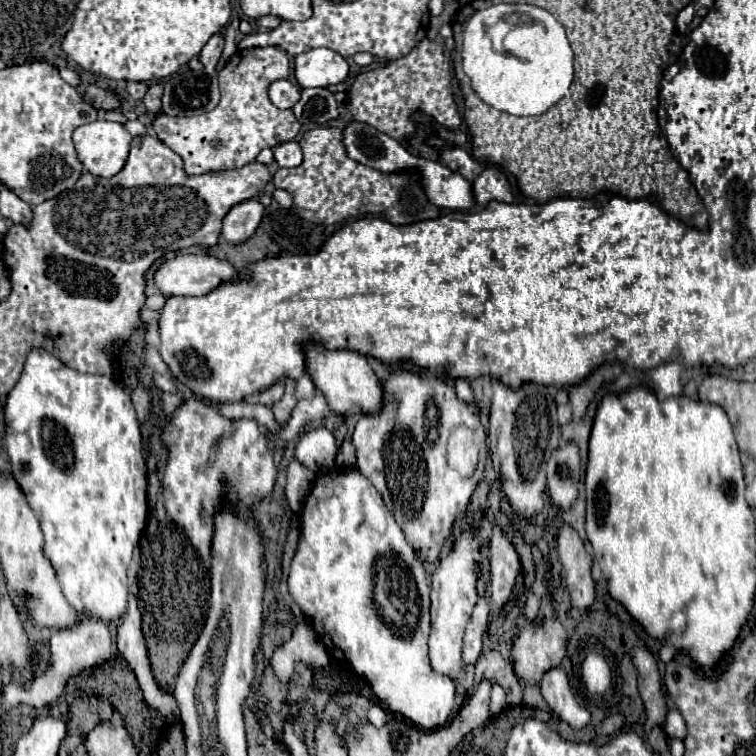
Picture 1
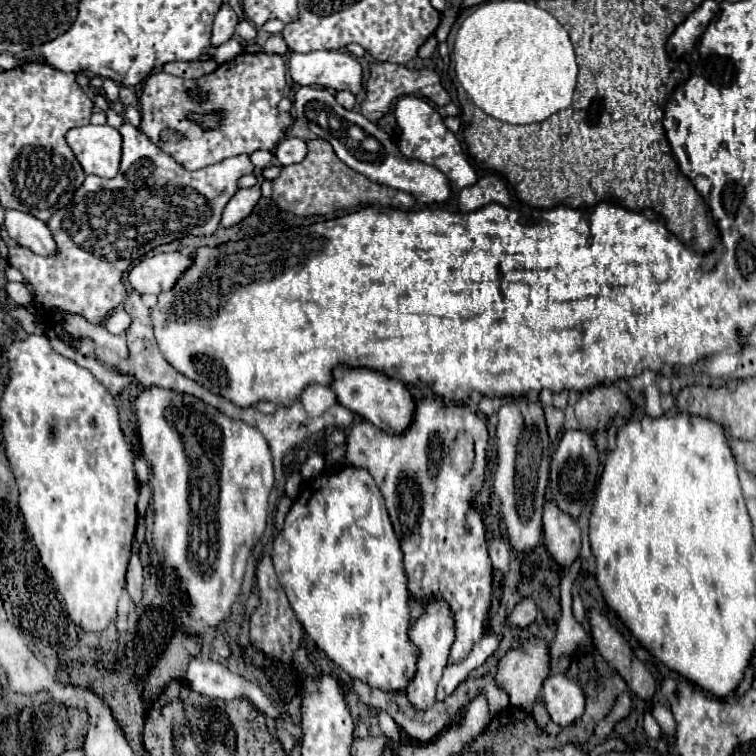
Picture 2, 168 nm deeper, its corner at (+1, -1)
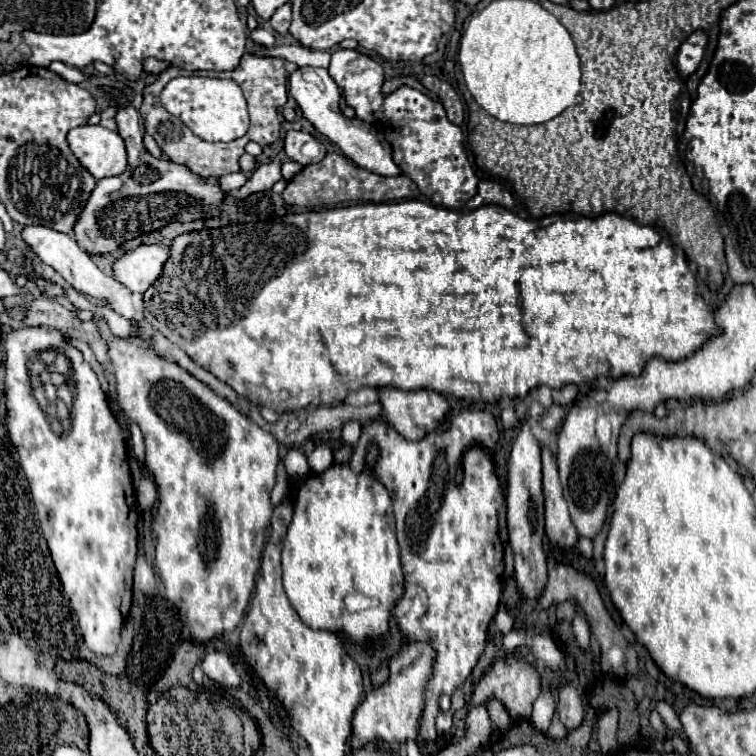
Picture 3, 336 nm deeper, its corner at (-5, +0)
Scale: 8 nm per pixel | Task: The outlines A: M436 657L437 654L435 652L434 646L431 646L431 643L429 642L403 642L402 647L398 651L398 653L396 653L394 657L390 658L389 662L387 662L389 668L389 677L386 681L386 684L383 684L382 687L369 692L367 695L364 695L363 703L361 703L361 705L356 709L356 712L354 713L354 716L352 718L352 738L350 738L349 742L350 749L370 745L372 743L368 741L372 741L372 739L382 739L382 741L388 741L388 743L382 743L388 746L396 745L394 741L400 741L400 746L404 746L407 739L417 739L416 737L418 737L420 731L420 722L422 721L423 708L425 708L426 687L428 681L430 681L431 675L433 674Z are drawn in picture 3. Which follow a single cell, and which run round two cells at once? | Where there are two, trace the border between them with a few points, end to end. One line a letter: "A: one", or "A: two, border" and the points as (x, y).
A: one

